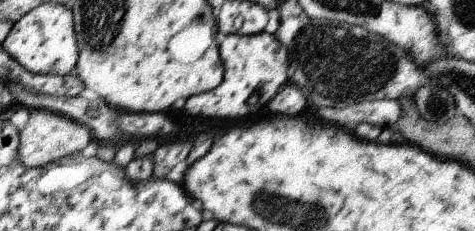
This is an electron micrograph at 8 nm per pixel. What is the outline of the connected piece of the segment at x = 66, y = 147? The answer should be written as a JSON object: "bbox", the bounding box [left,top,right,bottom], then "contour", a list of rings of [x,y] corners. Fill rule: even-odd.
{"bbox":[18,108,93,168],"contour":[[[45,108],[29,110],[30,118],[27,125],[20,131],[18,147],[19,159],[25,167],[40,168],[66,155],[82,152],[93,140],[93,133],[86,125],[66,115]]]}

